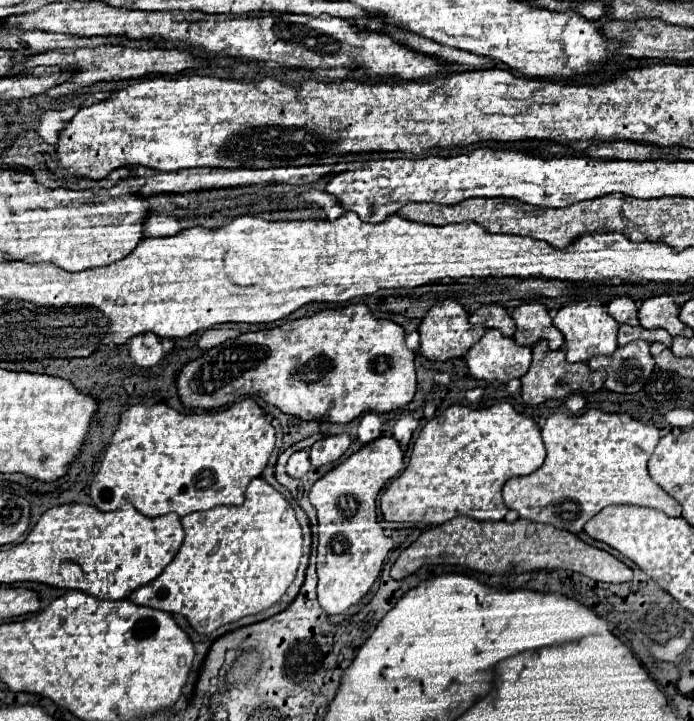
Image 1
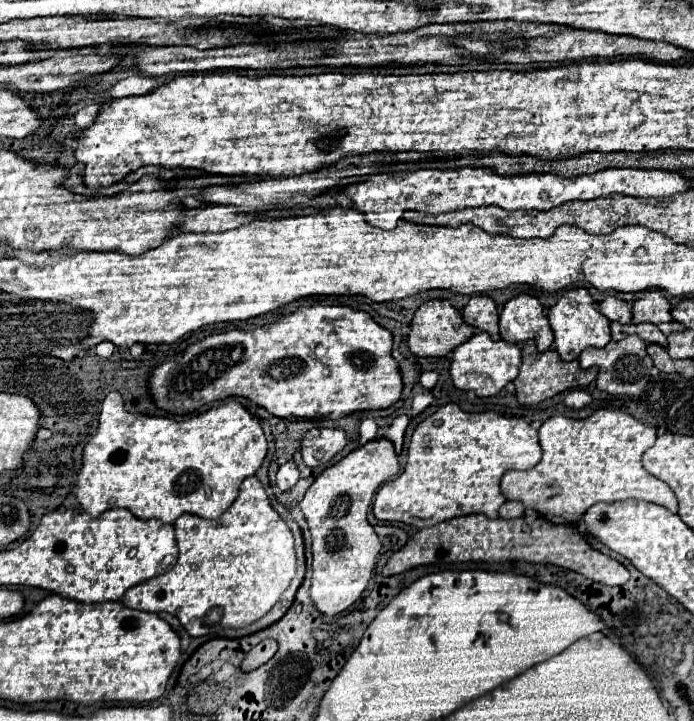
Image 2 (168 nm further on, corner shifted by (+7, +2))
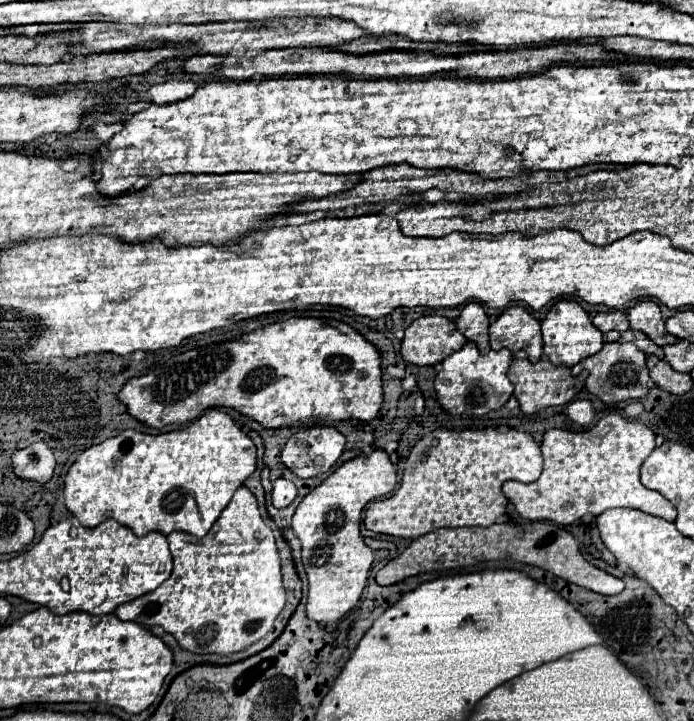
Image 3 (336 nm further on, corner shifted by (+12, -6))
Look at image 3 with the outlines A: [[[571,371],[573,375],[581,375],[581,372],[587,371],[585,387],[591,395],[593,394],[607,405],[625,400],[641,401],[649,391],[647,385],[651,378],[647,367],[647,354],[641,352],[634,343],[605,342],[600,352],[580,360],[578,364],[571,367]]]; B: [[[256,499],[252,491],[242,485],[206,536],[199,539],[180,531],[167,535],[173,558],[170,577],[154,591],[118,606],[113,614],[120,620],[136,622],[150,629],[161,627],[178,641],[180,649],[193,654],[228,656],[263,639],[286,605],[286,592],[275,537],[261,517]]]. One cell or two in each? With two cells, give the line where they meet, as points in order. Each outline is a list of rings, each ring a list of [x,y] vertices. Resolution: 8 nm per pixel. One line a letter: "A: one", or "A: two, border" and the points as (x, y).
A: one
B: one

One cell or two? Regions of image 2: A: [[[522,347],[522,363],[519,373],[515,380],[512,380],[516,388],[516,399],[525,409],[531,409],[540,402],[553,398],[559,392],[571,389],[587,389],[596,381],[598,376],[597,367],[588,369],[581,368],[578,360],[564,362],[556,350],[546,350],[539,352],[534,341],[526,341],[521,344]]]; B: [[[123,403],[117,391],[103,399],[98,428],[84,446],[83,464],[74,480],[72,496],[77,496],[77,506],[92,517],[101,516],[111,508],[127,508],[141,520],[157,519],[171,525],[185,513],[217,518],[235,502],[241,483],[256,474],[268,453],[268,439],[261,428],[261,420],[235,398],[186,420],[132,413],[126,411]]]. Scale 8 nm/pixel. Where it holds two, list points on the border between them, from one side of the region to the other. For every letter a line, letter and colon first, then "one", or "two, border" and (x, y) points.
A: one
B: one

